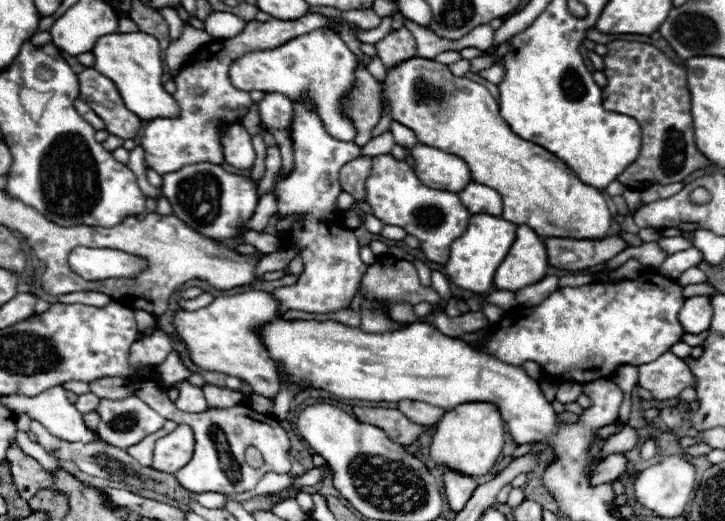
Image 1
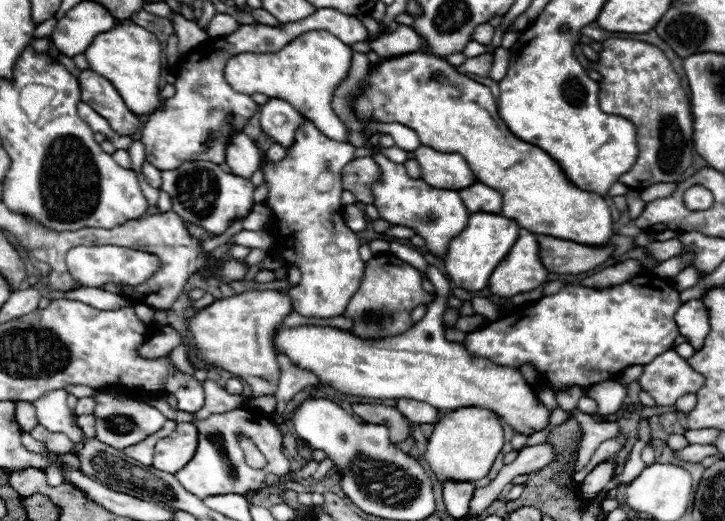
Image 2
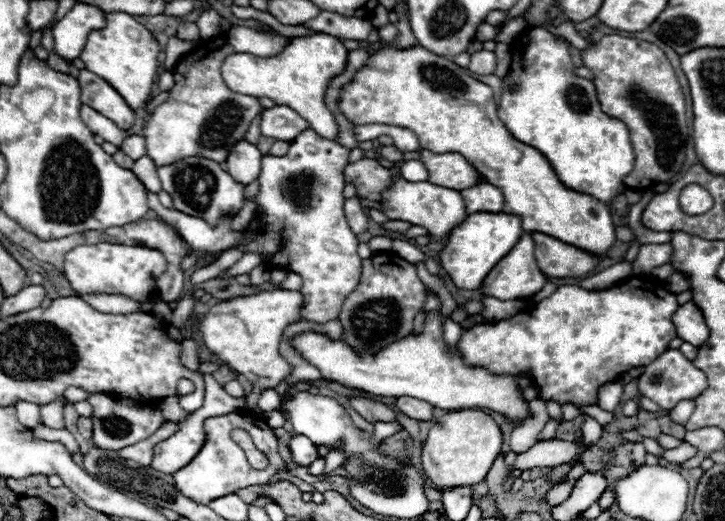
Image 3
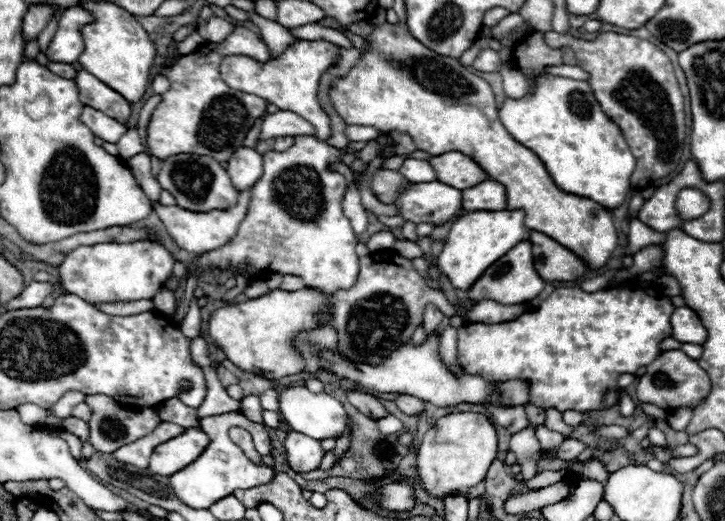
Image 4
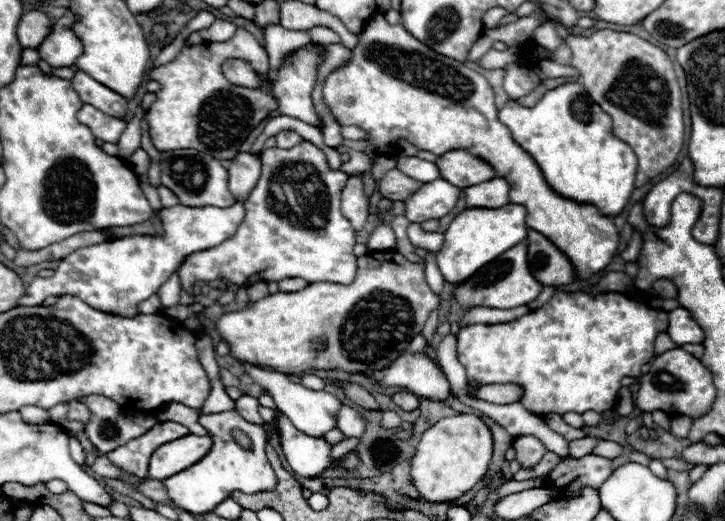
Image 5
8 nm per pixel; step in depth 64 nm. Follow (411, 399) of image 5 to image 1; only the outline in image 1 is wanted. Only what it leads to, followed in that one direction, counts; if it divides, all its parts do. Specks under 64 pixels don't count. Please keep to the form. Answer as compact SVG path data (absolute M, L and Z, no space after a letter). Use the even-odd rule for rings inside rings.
M400 400L398 410L410 422L416 422L416 424L422 424L422 426L436 426L440 422L440 418L444 416L442 408L436 408L436 406L424 404L424 402L412 402L412 400Z

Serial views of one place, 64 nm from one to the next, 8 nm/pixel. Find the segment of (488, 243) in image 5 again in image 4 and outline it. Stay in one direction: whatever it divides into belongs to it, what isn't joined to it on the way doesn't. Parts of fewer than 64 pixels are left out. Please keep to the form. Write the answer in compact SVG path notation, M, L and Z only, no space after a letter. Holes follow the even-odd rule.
M476 210L460 216L452 222L448 238L444 242L444 250L438 256L440 272L452 282L456 288L468 288L476 278L486 270L492 262L504 256L518 242L528 240L528 228L524 226L524 210Z

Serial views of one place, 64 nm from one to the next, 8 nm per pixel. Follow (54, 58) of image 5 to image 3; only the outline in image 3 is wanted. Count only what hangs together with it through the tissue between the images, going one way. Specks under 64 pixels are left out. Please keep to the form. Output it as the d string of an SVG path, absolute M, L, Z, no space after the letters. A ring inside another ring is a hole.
M74 4L72 10L54 26L54 52L64 58L64 60L74 60L82 54L84 50L84 44L86 44L86 38L88 38L88 32L90 30L96 30L96 28L104 28L104 12L96 6L90 6L90 4Z

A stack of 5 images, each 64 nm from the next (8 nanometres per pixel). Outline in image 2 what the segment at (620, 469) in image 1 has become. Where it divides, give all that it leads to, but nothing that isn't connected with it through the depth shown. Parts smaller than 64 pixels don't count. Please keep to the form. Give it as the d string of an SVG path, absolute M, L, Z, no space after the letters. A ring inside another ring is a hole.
M604 462L604 464L600 464L600 466L596 466L584 480L582 480L582 492L580 492L580 496L582 498L586 498L586 500L592 500L594 496L598 496L598 492L600 490L604 490L606 488L606 484L612 480L612 474L614 472L614 464L610 464L610 462Z

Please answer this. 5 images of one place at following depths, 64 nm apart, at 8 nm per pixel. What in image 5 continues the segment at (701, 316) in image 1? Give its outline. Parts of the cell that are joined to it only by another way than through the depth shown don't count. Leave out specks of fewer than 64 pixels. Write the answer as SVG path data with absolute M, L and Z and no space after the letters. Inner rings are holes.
M676 308L668 312L668 336L676 346L684 344L702 344L704 342L704 330L690 318L690 312L686 308Z

